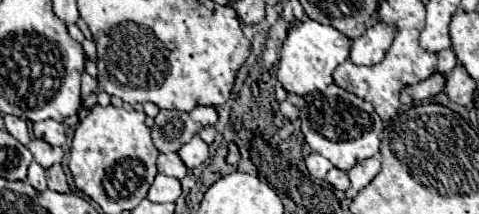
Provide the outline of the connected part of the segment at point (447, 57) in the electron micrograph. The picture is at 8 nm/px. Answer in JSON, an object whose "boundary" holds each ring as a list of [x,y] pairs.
{"boundary":[[[444,49],[438,53],[438,73],[446,75],[454,69],[454,65],[456,65],[456,55],[452,49]]]}

